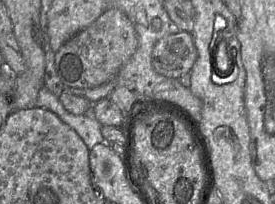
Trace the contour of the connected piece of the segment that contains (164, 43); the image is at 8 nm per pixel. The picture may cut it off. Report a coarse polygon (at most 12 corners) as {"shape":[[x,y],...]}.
{"shape":[[191,32],[162,37],[152,66],[168,78],[190,73],[197,60]]}

